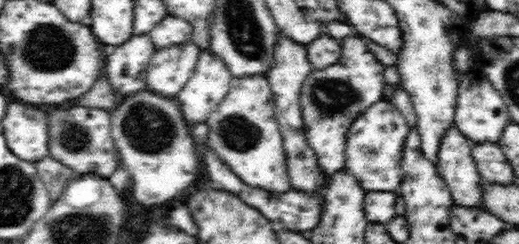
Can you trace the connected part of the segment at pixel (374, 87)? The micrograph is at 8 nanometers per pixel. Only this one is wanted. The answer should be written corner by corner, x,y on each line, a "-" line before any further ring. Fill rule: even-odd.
358,36
339,41
342,55
338,63
322,70
312,70
303,79
300,89
300,111
307,146
315,152
323,173
323,187
344,169
345,135
350,124
365,109
383,100
385,66
369,51
367,44

